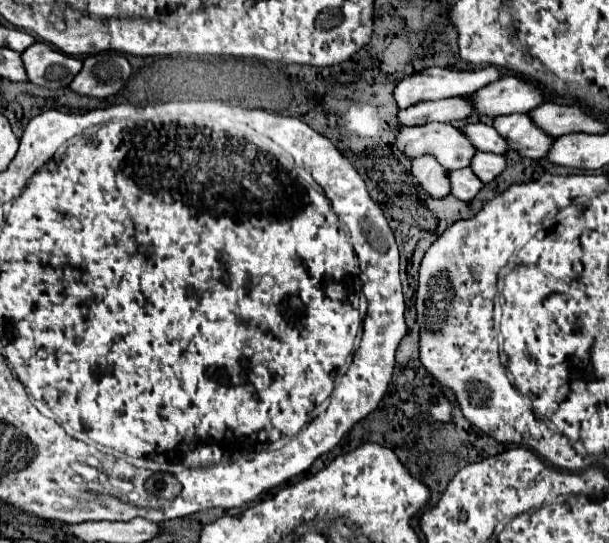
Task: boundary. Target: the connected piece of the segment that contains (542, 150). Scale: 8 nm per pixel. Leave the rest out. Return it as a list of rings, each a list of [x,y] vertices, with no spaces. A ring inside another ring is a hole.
[[[501,115],[493,119],[493,125],[497,125],[497,131],[509,139],[511,149],[519,151],[523,157],[543,159],[549,155],[555,141],[555,137],[539,129],[529,115]]]

